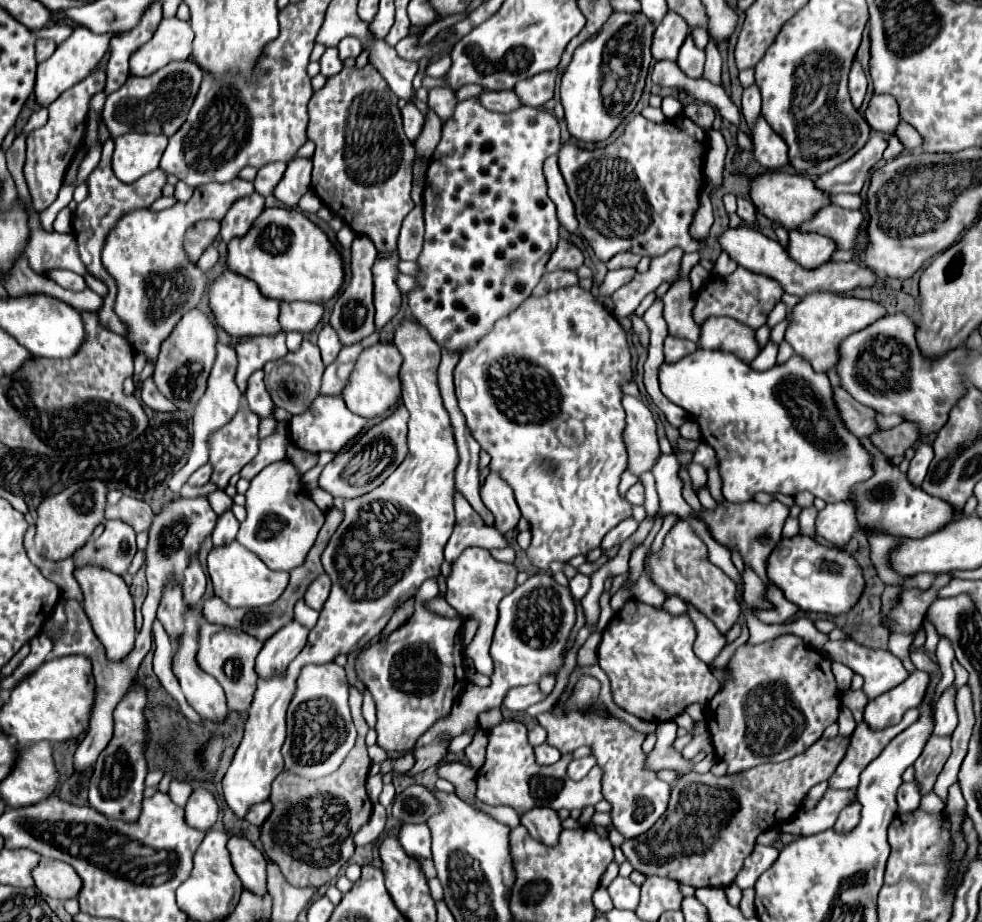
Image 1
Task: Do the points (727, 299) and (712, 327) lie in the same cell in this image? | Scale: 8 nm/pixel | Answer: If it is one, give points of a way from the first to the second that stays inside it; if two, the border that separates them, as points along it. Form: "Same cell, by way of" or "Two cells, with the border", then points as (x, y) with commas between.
Two cells, with the border (699, 325), (711, 316), (729, 317), (742, 322), (746, 327), (755, 331)

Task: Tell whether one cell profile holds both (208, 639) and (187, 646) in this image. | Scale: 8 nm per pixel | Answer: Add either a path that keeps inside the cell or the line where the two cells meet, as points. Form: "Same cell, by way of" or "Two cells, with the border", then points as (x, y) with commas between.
Two cells, with the border (201, 620), (198, 629), (198, 650), (195, 660), (201, 670), (214, 676), (224, 688), (230, 711)

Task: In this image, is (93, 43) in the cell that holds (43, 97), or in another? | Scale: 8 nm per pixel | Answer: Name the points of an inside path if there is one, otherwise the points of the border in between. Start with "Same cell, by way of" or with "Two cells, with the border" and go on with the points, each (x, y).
Same cell, by way of (44, 84)

